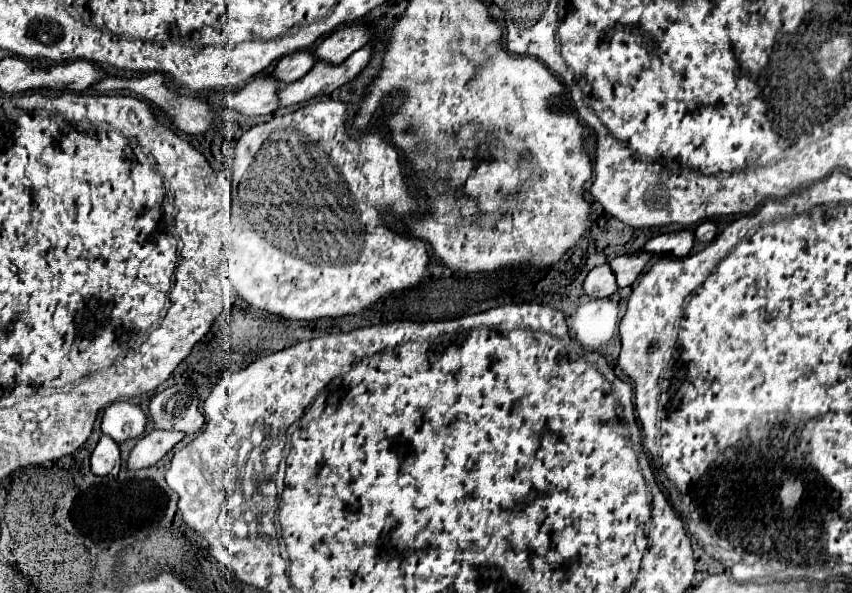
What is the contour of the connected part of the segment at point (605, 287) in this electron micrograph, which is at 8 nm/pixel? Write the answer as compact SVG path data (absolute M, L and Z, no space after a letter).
M603 264L603 266L593 268L583 282L583 290L591 298L607 298L607 296L615 294L619 290L619 286L617 286L615 272L611 270L611 266Z

